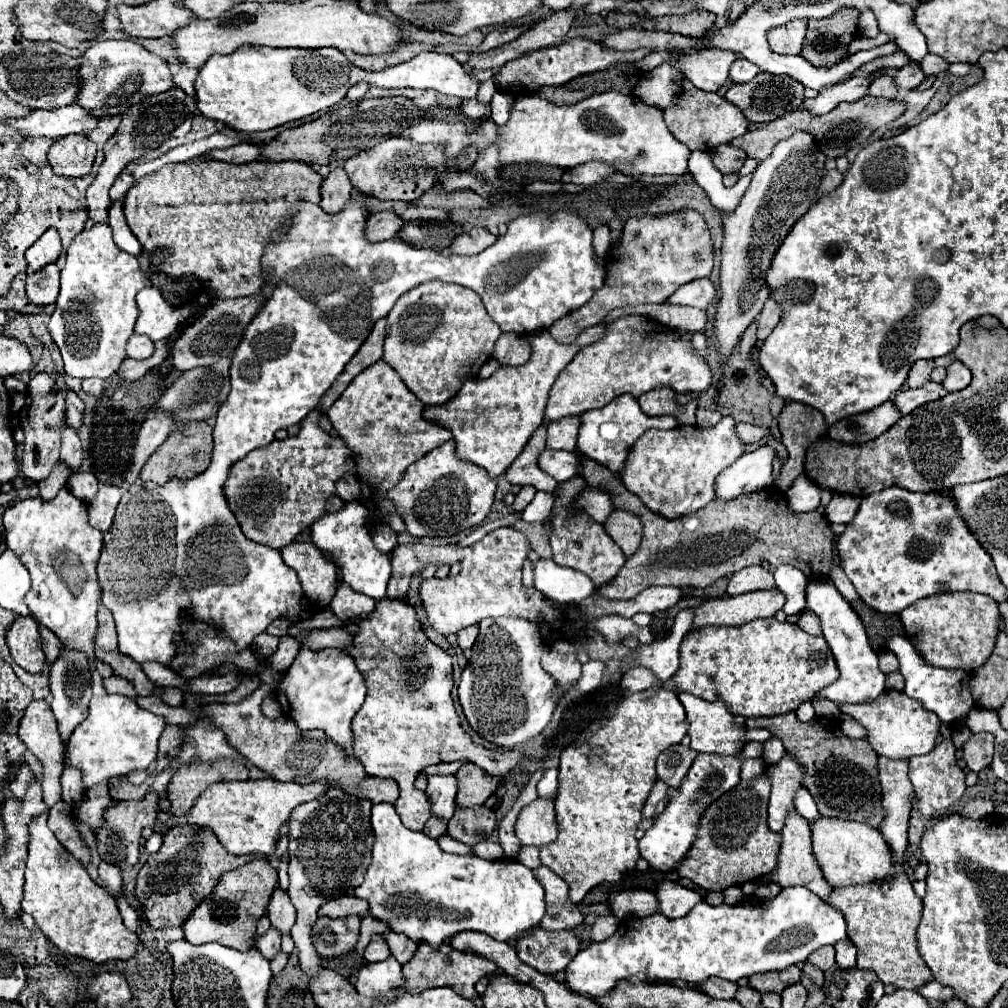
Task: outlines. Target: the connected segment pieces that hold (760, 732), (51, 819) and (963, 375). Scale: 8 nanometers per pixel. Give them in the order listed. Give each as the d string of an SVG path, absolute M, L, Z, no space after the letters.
M758 728L758 730L748 730L746 734L744 734L744 742L742 742L742 746L738 748L738 754L736 756L742 756L742 748L748 744L748 742L752 742L752 740L760 740L760 742L766 742L768 738L770 738L772 734L768 732L768 730L764 730L764 728Z
M58 802L48 810L48 826L54 832L54 836L58 838L58 842L70 850L70 854L74 854L82 864L86 864L90 860L90 852L88 846L84 844L84 840L80 838L74 822L72 822L72 806L66 802Z
M954 360L954 362L948 366L948 376L946 376L946 380L942 382L942 386L944 386L946 390L950 390L950 392L956 392L956 390L966 388L968 384L970 384L970 370L968 370L962 362Z

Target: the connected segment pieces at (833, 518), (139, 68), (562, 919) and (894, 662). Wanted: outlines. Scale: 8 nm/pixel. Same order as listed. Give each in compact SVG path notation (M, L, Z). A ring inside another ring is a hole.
M834 494L830 504L826 506L826 520L828 522L838 522L838 524L848 524L856 510L860 506L858 496L848 496L848 494Z
M130 40L94 42L88 48L88 52L80 58L80 76L82 92L78 96L78 104L82 108L88 108L98 118L112 116L116 112L126 112L146 94L166 92L176 86L172 80L170 64Z
M538 866L534 870L538 882L548 884L546 890L546 916L542 918L540 926L546 930L570 930L584 922L582 912L576 904L568 900L568 884L558 878L550 868Z
M890 650L882 652L878 658L880 658L880 670L882 670L884 674L898 670L898 658L896 658L896 656L894 656Z

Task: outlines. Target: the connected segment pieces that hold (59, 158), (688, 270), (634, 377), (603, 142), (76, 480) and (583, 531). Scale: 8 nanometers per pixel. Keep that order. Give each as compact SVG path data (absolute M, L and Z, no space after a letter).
M70 134L58 138L48 150L48 162L58 176L80 178L90 174L94 166L96 144L88 136Z
M678 210L674 214L654 218L630 218L624 226L622 244L616 244L606 254L606 282L604 286L594 292L594 296L578 310L566 314L558 322L552 324L548 330L552 338L560 344L572 344L576 336L586 330L588 326L604 322L610 310L618 306L634 306L634 304L648 304L648 302L666 302L678 286L706 278L712 272L714 254L712 254L712 240L710 230L706 228L702 216L694 210Z
M626 314L612 320L606 326L606 334L582 348L560 372L550 390L546 418L554 422L574 414L578 416L586 410L606 406L620 394L638 398L658 386L670 386L678 394L706 390L712 384L712 374L706 360L694 354L694 346L690 346L692 336L694 332L656 324L640 314Z
M618 92L594 94L572 106L554 106L538 96L522 96L510 110L510 118L504 126L494 124L490 118L478 122L474 130L466 122L432 120L420 122L410 128L410 136L418 144L442 146L446 162L464 154L466 148L474 148L478 154L490 146L498 146L500 164L542 164L570 170L574 166L598 160L612 164L616 170L628 176L662 176L688 172L690 150L678 142L662 120L662 110L644 104L638 98Z
M78 472L78 474L70 476L68 488L82 502L90 502L90 498L94 498L96 490L100 488L100 482L92 472Z
M574 476L574 478L570 478L566 482L560 482L556 486L554 508L552 508L552 514L550 514L550 522L552 522L552 530L554 530L552 538L550 538L550 546L552 546L552 552L554 552L554 562L556 564L580 570L582 574L592 578L596 588L602 588L602 586L606 586L614 580L614 576L622 568L626 556L612 542L612 538L606 534L606 530L600 522L594 522L590 516L586 516L586 512L574 508L574 500L578 498L578 494L584 488L586 488L586 480L582 476Z

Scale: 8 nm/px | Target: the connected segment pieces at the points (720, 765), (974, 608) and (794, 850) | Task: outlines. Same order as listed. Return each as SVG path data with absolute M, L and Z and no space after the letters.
M698 754L692 762L678 794L672 796L664 808L664 812L654 820L652 828L648 828L638 842L640 854L648 864L676 864L682 862L684 854L690 852L694 838L698 838L698 820L702 818L704 810L734 788L740 782L740 760L736 756L726 754Z
M946 592L914 602L900 614L906 638L920 656L938 668L962 668L974 672L994 652L1000 632L1000 612L994 598L976 592Z
M792 808L790 814L786 816L786 822L784 822L784 828L780 834L782 834L782 846L780 846L780 854L778 854L778 866L770 872L770 882L778 884L780 888L804 886L804 888L812 890L814 894L818 894L820 898L828 898L832 888L824 880L822 870L820 870L818 862L814 860L812 846L810 846L810 824L804 818L798 818L798 812Z

